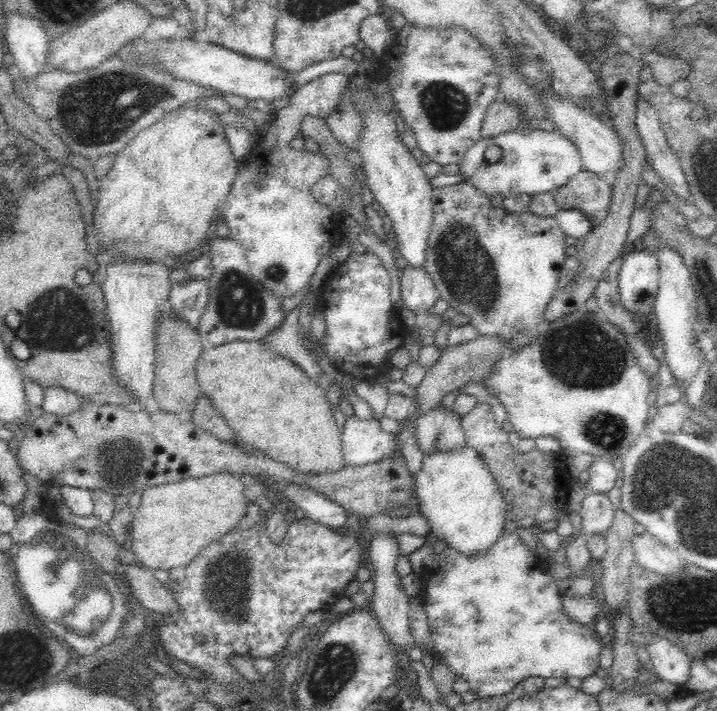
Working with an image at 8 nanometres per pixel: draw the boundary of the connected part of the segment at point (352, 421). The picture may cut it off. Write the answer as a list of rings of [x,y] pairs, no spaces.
[[[356,416],[345,420],[341,451],[345,464],[358,468],[383,457],[402,457],[396,435],[383,431],[376,418],[365,421]]]

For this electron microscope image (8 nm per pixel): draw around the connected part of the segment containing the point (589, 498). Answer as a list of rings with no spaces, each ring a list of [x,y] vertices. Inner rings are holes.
[[[586,492],[581,502],[582,531],[587,535],[601,534],[612,527],[615,511],[606,494]]]

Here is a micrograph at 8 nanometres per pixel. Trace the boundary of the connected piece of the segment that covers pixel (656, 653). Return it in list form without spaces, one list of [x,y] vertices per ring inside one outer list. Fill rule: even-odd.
[[[652,635],[647,640],[645,649],[650,655],[650,662],[658,677],[676,684],[679,688],[685,686],[685,682],[690,676],[691,665],[686,653],[662,635]]]

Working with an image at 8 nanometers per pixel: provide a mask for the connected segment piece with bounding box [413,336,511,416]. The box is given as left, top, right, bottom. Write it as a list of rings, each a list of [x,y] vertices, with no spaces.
[[[477,336],[465,343],[447,346],[441,352],[436,364],[427,370],[420,386],[416,388],[413,408],[417,408],[421,416],[430,408],[436,408],[438,404],[441,404],[444,396],[459,390],[462,386],[473,383],[482,384],[483,379],[494,369],[492,364],[510,350],[507,340],[503,340],[499,336]]]

